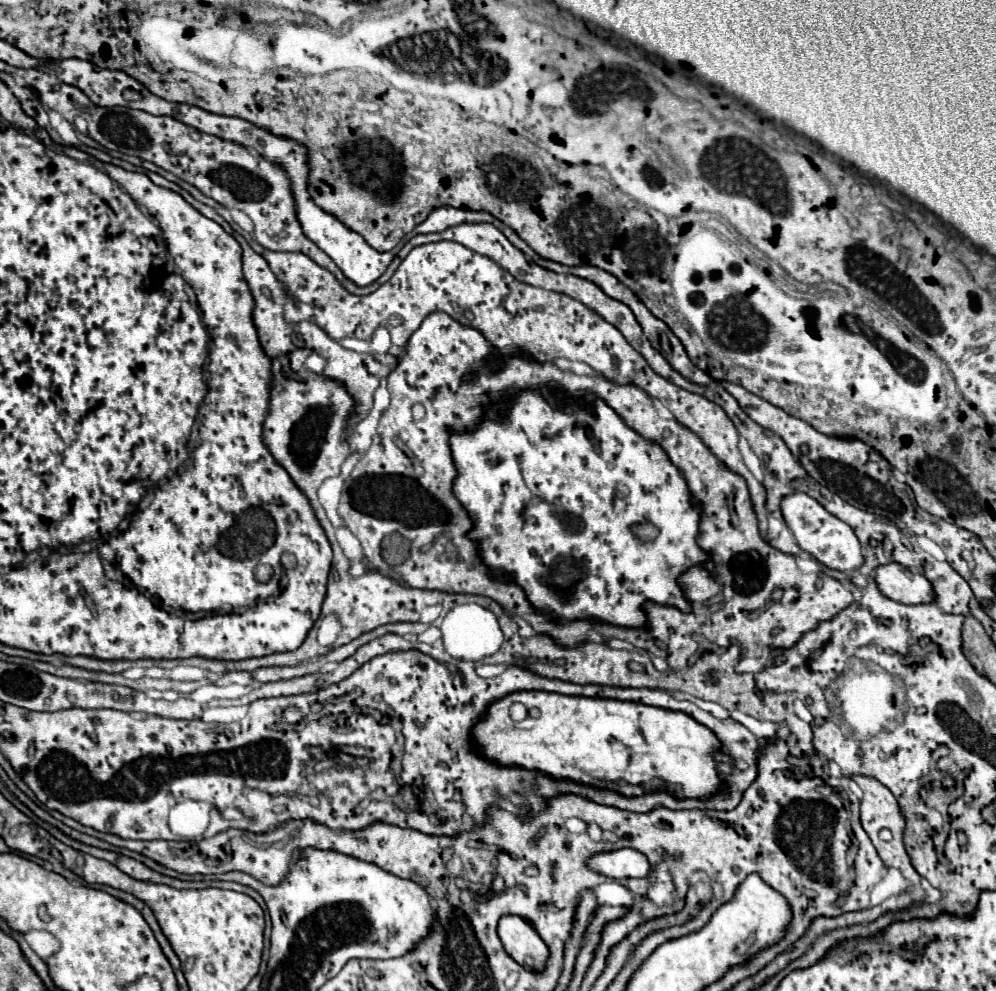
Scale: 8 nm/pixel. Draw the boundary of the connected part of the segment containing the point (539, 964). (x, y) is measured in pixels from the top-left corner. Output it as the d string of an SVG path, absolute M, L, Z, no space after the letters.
M506 914L498 920L498 936L504 950L524 968L542 970L548 960L548 946L538 932L520 916Z

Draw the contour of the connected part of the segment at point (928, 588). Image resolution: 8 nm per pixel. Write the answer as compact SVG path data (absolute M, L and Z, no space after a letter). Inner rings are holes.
M884 564L874 570L874 580L880 592L902 604L926 604L934 600L932 584L902 564Z

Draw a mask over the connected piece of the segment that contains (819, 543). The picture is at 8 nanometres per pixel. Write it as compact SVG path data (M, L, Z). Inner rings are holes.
M792 492L792 494L784 496L784 500L780 500L780 510L782 510L782 516L784 516L788 528L796 536L798 546L802 550L806 550L808 554L812 554L820 564L824 564L826 568L832 568L832 570L846 572L846 574L850 574L862 566L864 556L862 556L860 542L858 542L854 530L848 524L844 524L842 520L838 520L836 516L832 516L830 512L826 512L826 508L820 506L814 498L810 498L804 492Z

